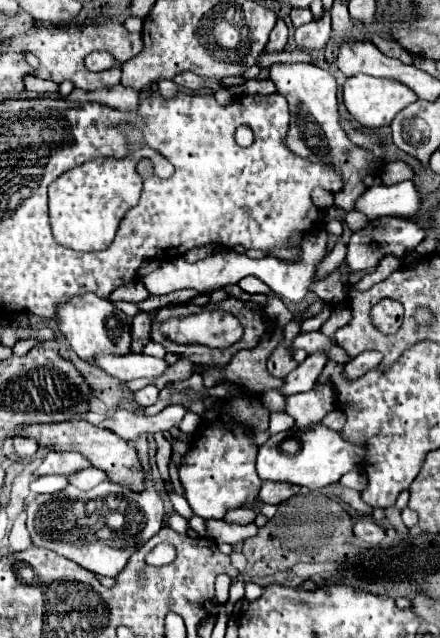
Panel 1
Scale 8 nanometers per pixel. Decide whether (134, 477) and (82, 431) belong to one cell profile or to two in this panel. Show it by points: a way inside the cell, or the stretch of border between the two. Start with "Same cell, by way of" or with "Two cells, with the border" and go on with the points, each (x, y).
Same cell, by way of (123, 471), (111, 447)

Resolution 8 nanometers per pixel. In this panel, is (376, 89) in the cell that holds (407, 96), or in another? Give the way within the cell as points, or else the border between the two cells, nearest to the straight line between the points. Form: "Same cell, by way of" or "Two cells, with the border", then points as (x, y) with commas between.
Same cell, by way of (406, 93), (386, 93)

